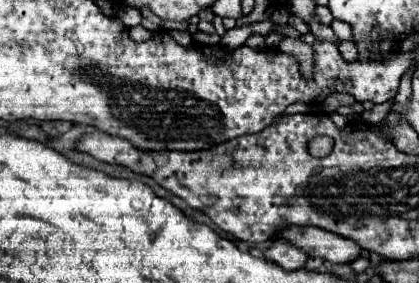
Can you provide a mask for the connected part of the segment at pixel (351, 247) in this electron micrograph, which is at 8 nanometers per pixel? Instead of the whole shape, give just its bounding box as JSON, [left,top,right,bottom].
[279,226,361,262]

